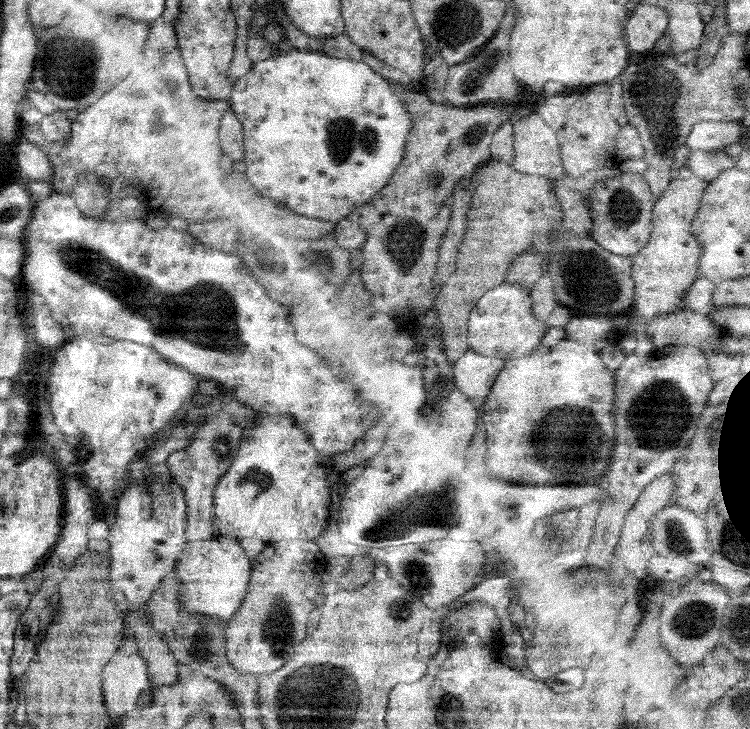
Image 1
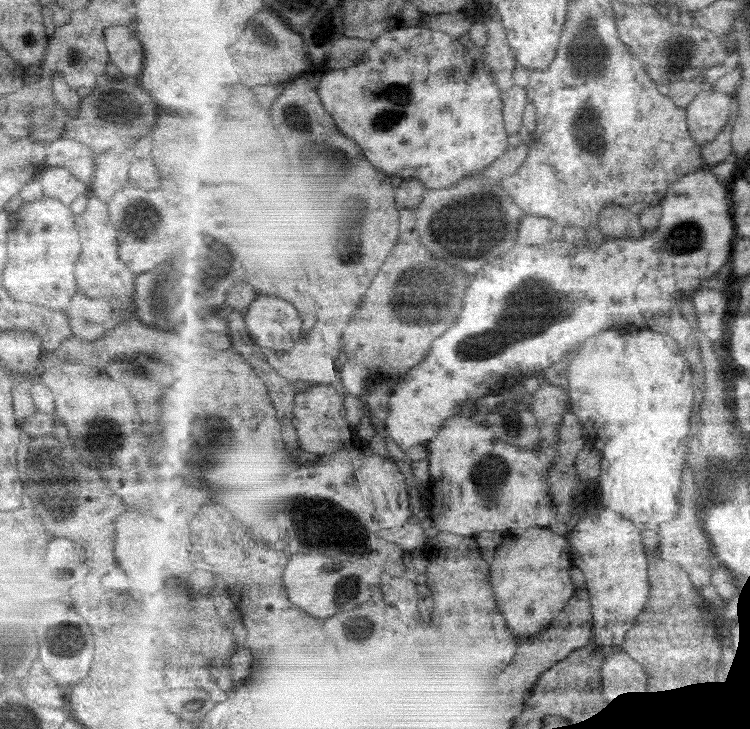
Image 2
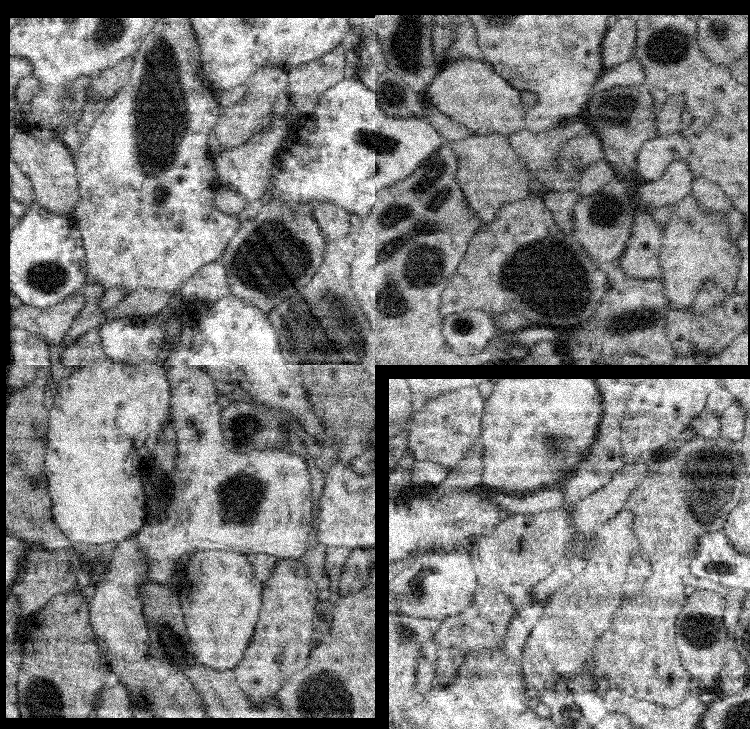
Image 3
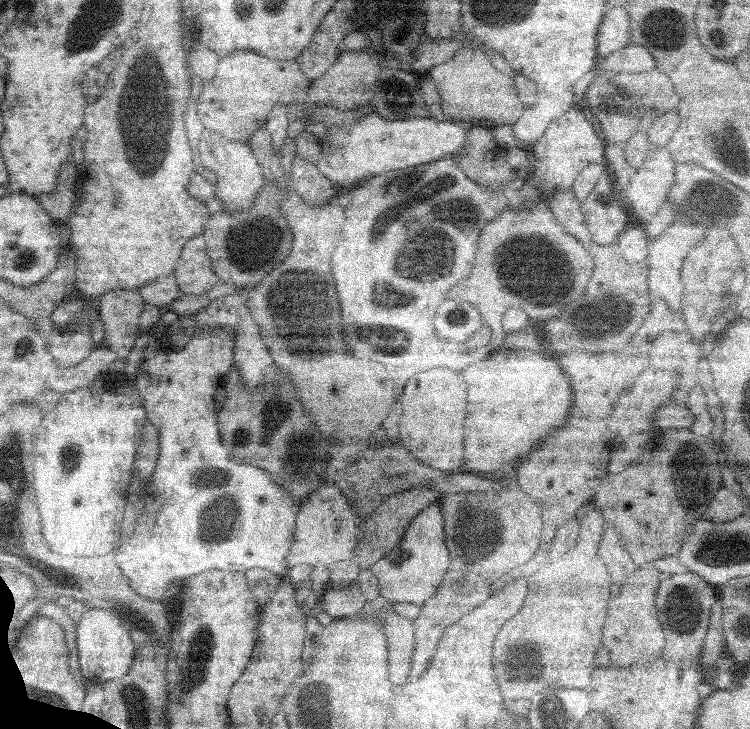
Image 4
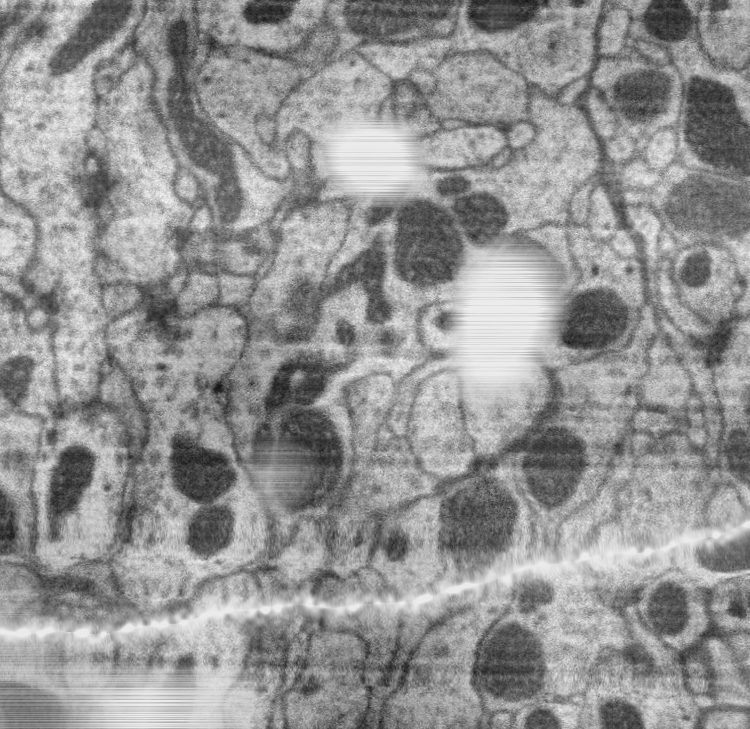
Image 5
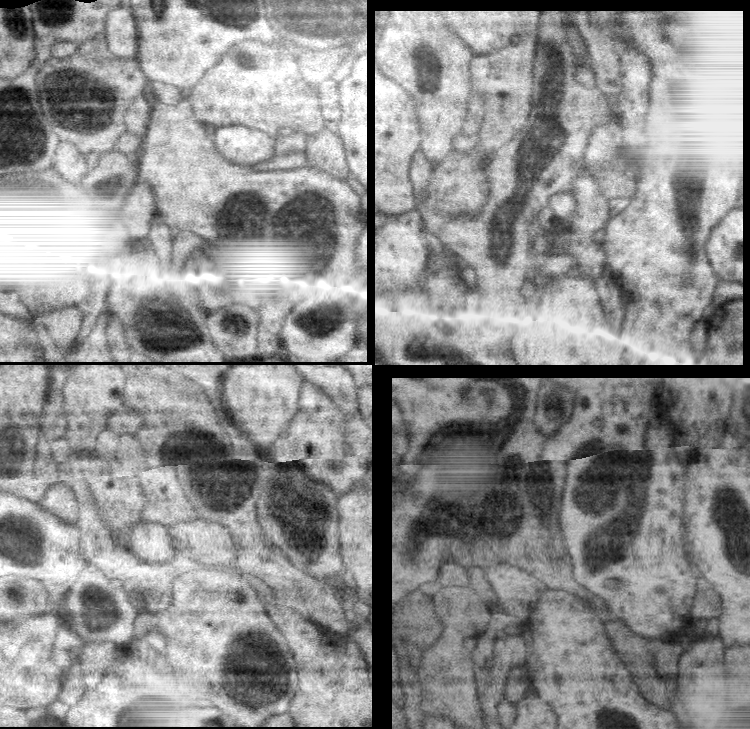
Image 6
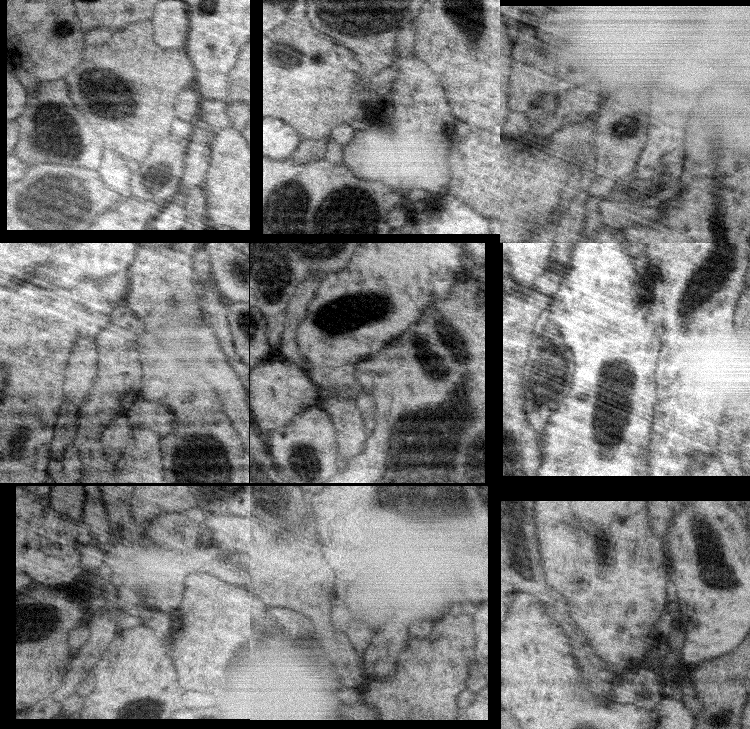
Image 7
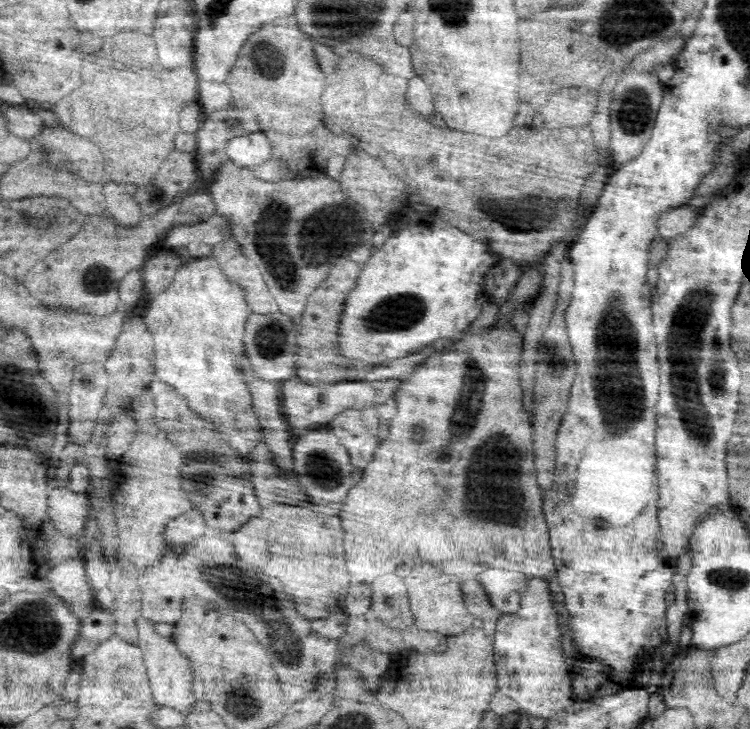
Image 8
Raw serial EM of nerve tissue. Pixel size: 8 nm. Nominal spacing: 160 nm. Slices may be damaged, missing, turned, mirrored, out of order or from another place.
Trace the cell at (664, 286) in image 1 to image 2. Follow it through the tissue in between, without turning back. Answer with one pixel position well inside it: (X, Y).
(102, 272)

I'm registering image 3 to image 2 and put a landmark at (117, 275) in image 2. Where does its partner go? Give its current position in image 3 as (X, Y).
(634, 265)

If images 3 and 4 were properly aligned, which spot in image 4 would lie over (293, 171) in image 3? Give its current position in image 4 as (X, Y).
(283, 154)

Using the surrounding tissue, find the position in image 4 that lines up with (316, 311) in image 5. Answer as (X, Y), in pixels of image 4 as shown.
(309, 312)

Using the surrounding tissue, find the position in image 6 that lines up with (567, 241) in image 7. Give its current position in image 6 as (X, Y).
(539, 245)

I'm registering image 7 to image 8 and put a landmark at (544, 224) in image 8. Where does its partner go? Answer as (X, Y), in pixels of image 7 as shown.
(543, 230)

